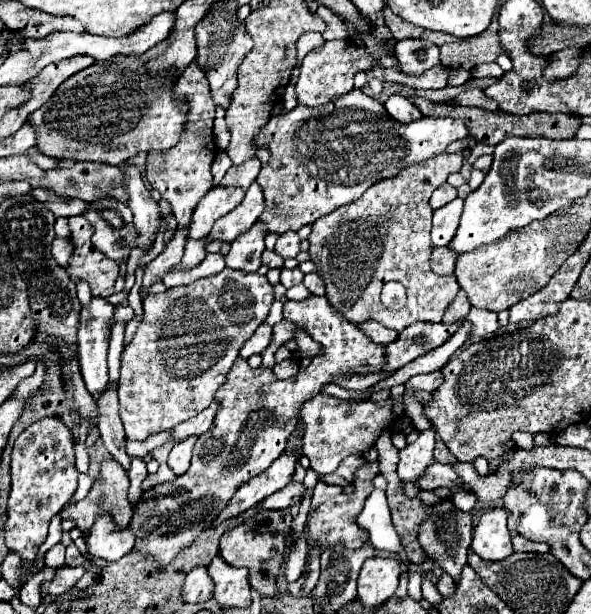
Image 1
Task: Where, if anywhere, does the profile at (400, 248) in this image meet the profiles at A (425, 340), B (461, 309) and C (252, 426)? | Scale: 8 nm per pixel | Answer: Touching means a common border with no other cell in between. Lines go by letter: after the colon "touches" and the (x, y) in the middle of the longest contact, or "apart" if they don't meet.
A: touches (420, 320)
B: touches (448, 305)
C: touches (340, 312)

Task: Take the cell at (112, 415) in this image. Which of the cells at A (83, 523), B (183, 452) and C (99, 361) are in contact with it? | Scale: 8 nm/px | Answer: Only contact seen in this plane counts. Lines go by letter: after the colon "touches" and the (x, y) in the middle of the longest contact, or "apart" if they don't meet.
A: touches (120, 465)
B: apart
C: touches (102, 393)

